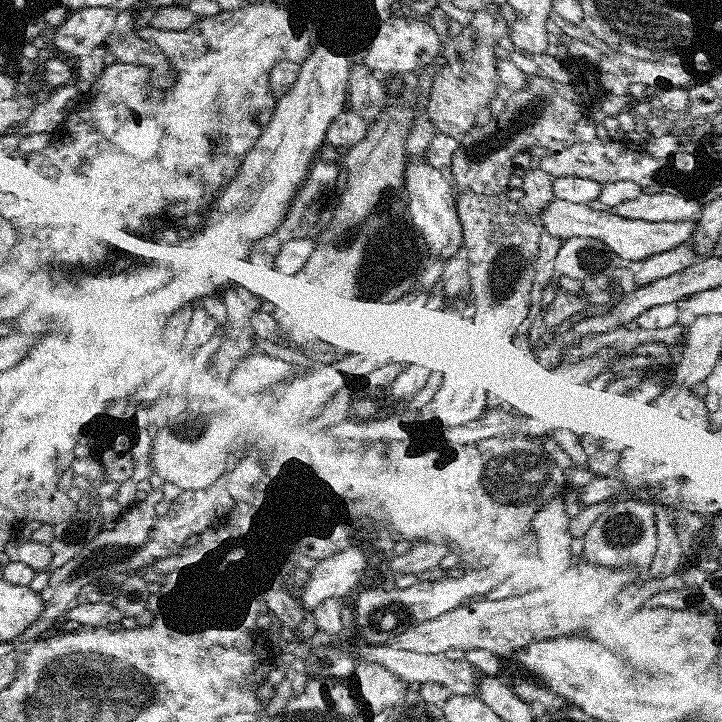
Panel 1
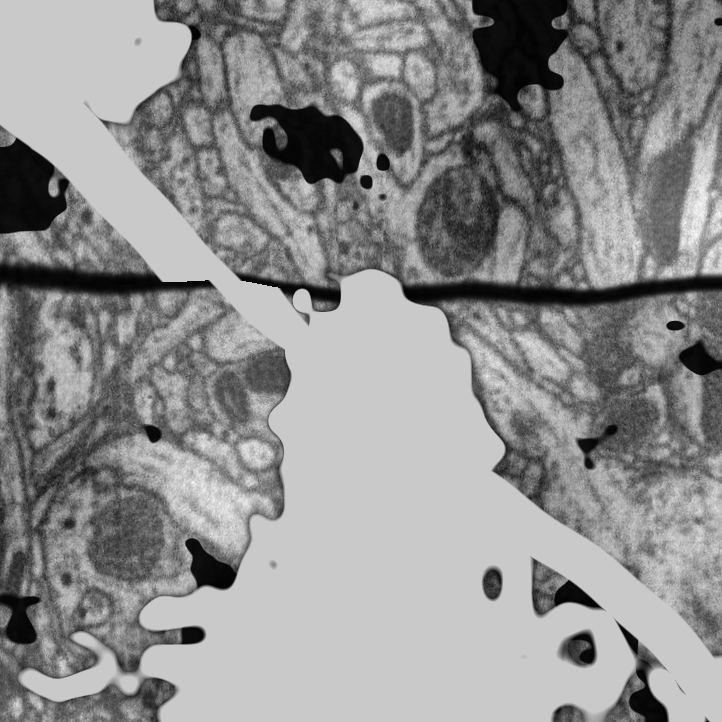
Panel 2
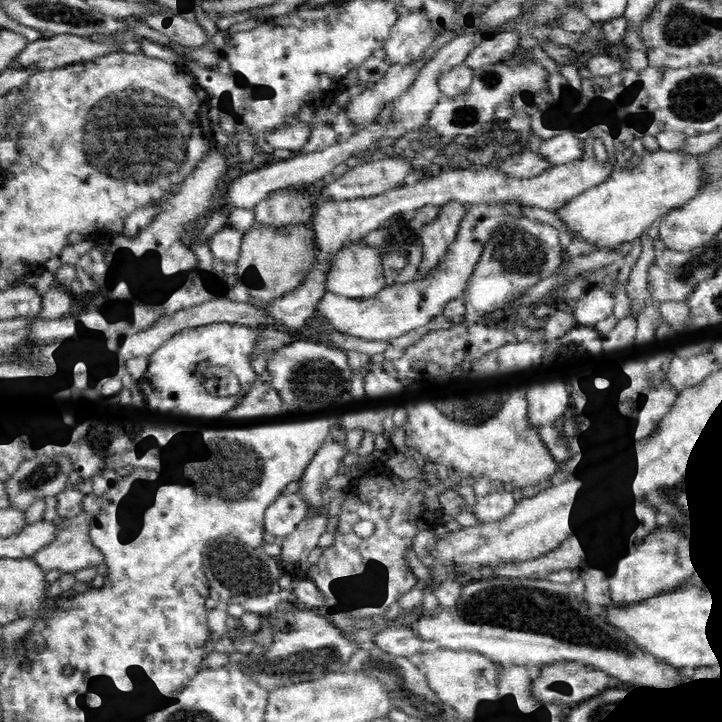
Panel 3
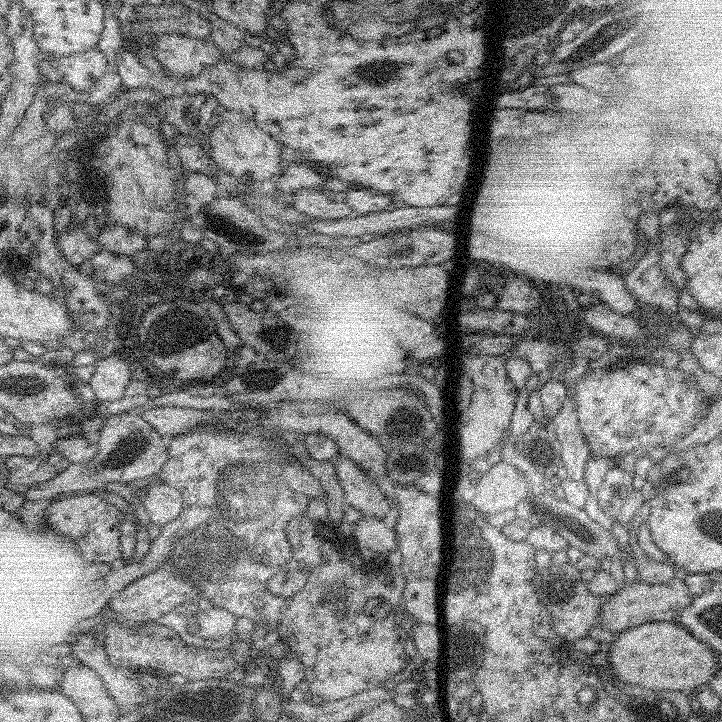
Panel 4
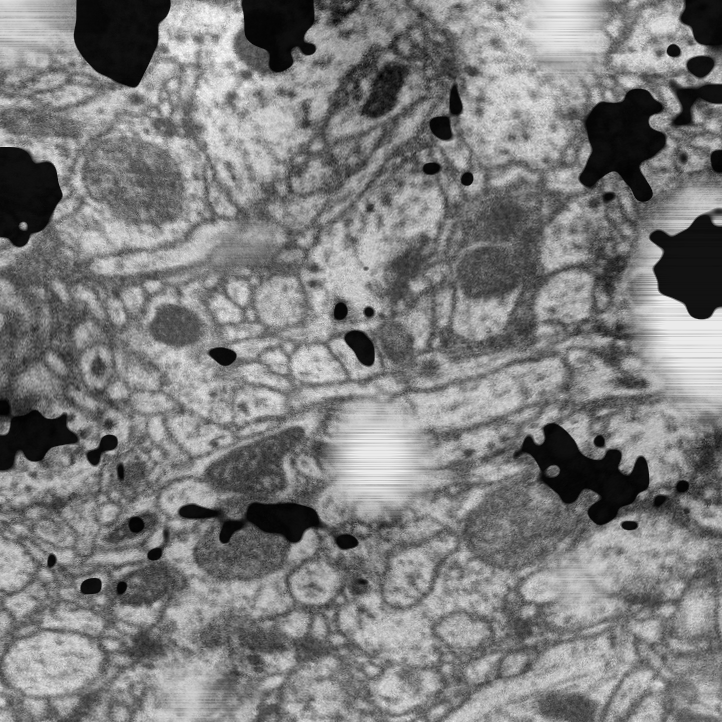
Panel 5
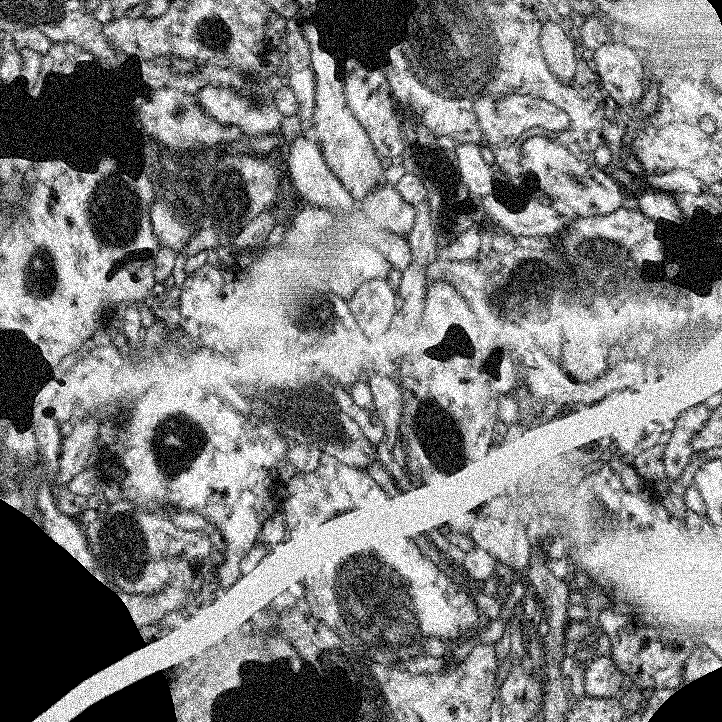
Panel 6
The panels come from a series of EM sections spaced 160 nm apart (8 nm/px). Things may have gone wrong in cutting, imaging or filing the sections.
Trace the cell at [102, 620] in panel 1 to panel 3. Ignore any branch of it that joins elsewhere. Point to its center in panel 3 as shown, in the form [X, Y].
[72, 549]

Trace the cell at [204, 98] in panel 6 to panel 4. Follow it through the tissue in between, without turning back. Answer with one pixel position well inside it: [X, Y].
[112, 373]

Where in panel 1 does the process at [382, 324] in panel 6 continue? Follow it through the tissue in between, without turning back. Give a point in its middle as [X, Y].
[660, 207]

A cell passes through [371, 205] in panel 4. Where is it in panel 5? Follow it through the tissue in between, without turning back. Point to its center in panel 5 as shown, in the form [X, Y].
[322, 171]

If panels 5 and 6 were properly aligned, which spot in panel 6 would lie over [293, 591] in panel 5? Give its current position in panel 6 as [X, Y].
[617, 210]

